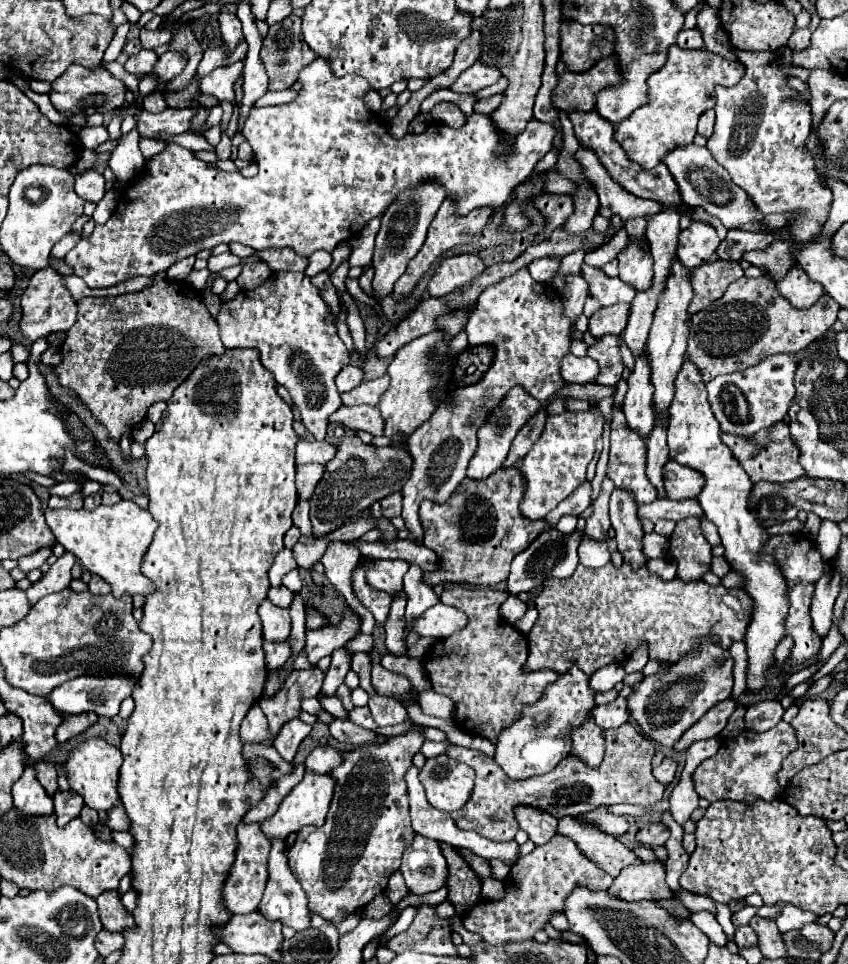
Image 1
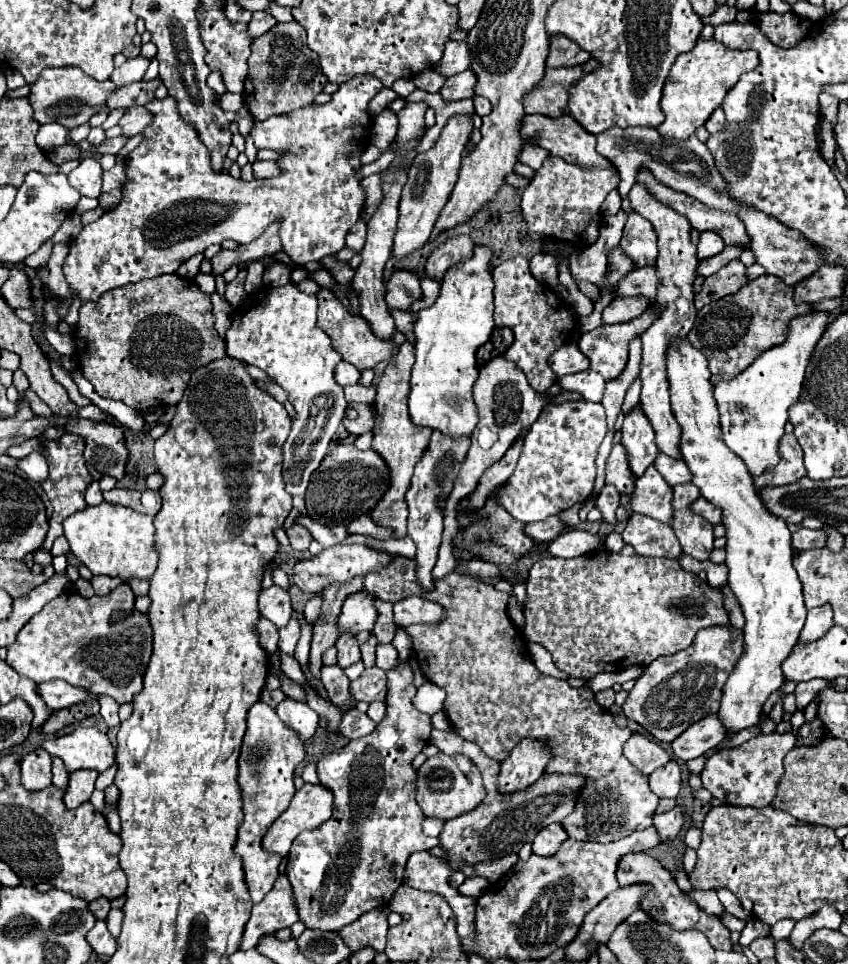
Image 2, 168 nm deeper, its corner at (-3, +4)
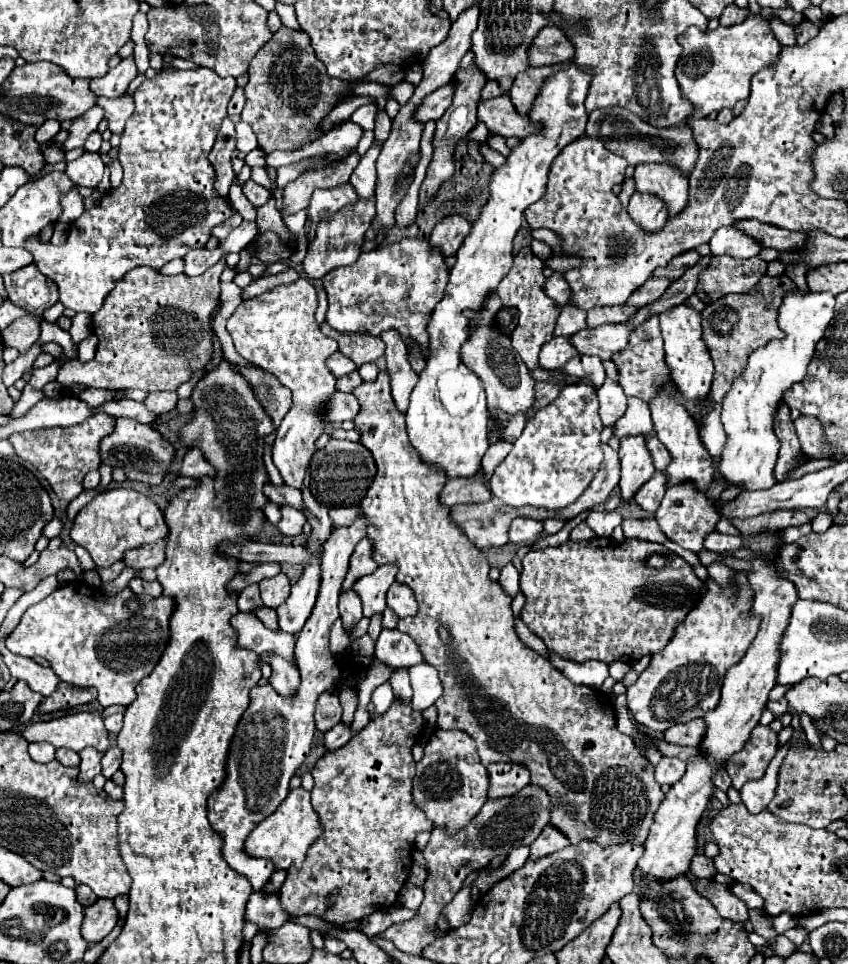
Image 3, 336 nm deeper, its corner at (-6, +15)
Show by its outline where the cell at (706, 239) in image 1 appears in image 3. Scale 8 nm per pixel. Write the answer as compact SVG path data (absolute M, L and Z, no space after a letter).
M722 227L710 239L712 255L730 255L736 259L750 259L756 257L764 247L754 237L746 235L736 227Z

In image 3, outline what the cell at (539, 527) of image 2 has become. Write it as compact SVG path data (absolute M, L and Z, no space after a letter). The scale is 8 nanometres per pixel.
M516 517L508 529L508 537L512 543L530 543L534 541L538 535L542 535L542 523L538 523L536 519L524 519L524 517Z

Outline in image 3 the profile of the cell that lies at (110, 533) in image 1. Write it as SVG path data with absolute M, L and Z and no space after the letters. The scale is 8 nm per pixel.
M118 487L98 493L88 505L84 505L74 517L70 535L80 547L90 553L96 567L110 567L112 563L122 561L124 551L164 539L168 535L168 527L164 521L164 513L148 495L134 489Z

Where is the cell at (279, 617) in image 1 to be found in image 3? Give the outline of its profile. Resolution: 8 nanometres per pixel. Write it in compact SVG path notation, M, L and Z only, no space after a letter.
M278 573L276 577L260 581L260 591L262 591L262 603L266 607L276 609L290 595L290 581L284 573Z

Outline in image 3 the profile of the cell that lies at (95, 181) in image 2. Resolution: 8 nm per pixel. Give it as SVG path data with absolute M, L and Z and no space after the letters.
M84 153L76 161L66 163L66 175L70 177L70 181L78 181L74 185L94 189L102 181L102 175L104 175L104 163L100 159L100 153Z

